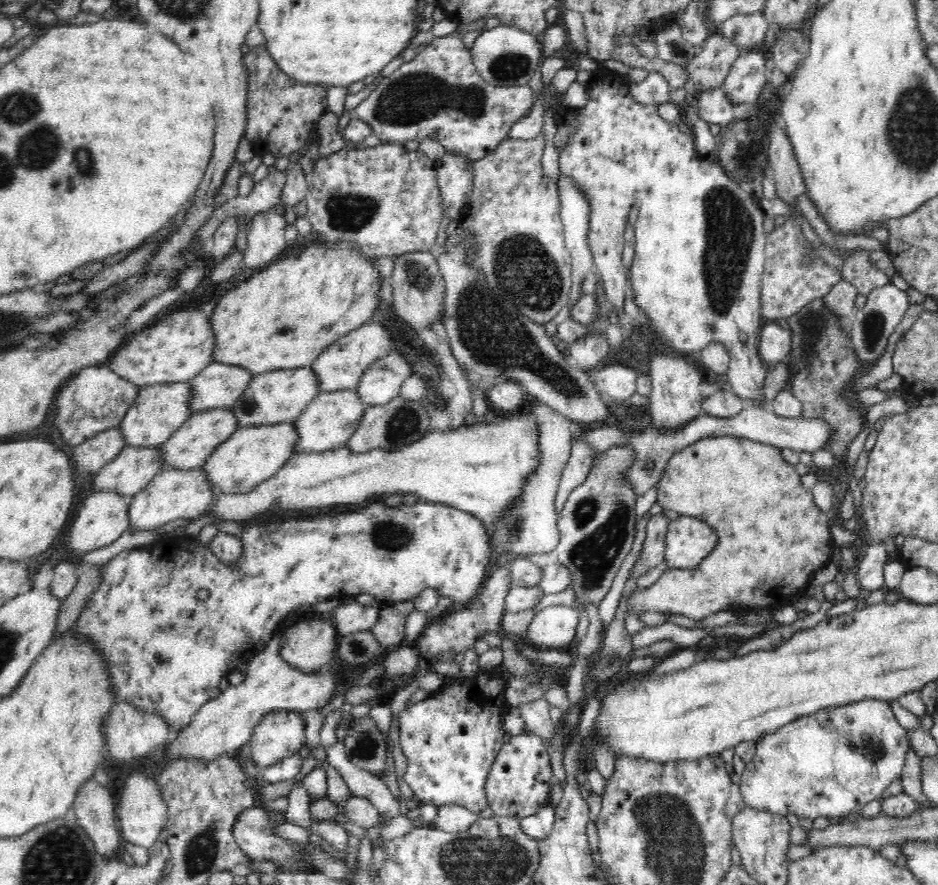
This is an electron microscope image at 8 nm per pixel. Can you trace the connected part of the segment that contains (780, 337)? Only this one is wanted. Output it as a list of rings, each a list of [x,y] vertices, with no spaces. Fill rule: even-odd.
[[[771,323],[759,332],[758,354],[767,366],[786,361],[791,350],[791,331]]]

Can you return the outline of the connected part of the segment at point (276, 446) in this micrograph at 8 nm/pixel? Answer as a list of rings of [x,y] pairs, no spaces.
[[[295,423],[239,426],[226,442],[216,447],[201,467],[206,471],[212,492],[216,495],[247,493],[274,476],[294,454],[294,446],[298,442],[298,431],[294,426]]]

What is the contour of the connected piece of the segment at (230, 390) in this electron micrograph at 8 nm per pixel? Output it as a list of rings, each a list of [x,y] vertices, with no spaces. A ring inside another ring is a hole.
[[[212,361],[192,380],[190,412],[232,407],[243,396],[253,375],[242,367]]]

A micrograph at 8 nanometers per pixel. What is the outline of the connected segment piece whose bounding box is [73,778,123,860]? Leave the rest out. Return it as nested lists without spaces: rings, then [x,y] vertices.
[[[90,778],[77,793],[73,808],[78,824],[94,843],[95,852],[100,858],[104,856],[109,860],[118,856],[123,850],[123,838],[116,829],[118,820],[114,812],[112,794]]]

